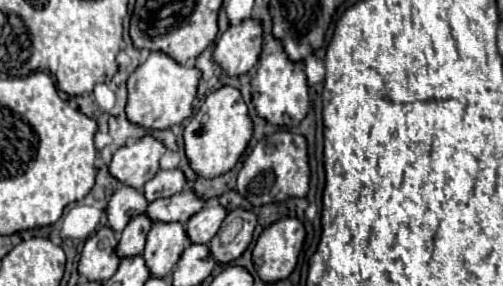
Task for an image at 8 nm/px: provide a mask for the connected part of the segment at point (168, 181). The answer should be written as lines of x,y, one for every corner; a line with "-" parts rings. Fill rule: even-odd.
179,169
159,171
149,183
145,183
143,195
147,201
153,201
159,197
171,197
175,193
181,193
183,187
185,187
185,175

